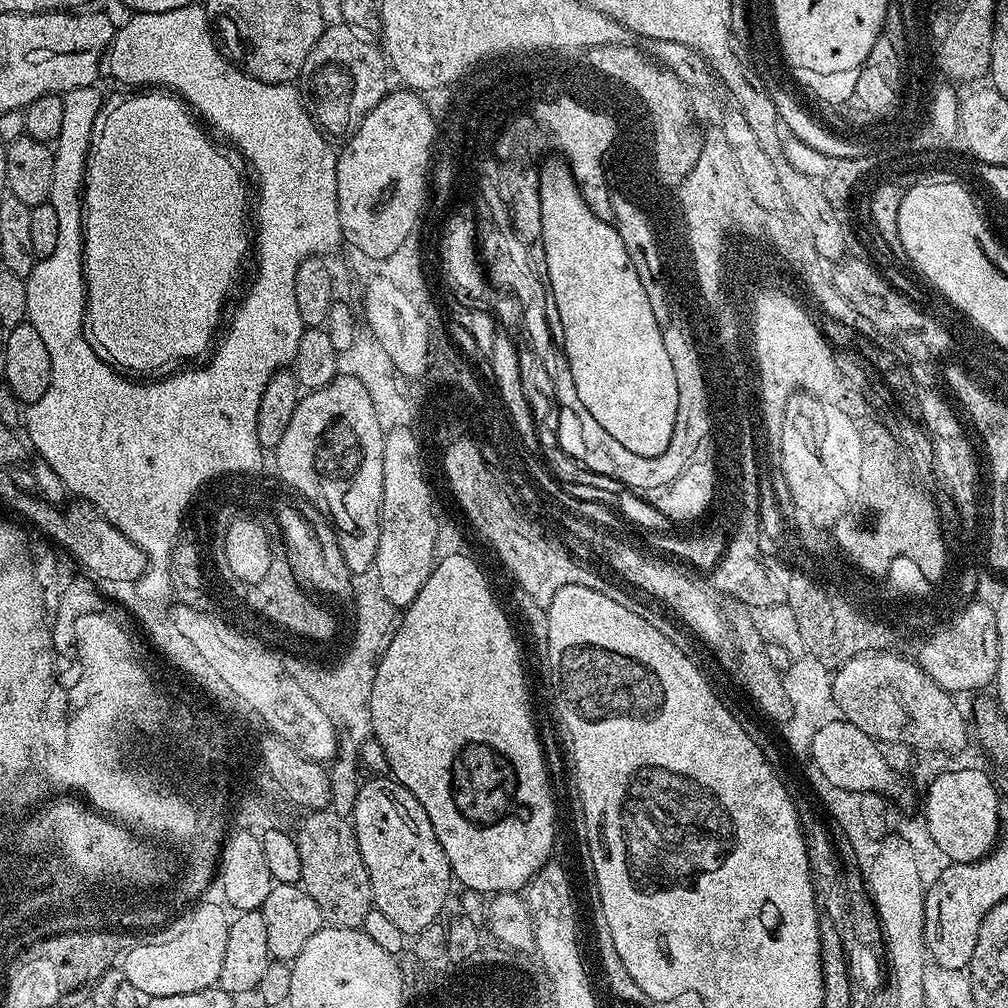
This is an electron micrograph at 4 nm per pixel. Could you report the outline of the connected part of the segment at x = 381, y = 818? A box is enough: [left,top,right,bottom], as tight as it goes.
[350,778,454,934]

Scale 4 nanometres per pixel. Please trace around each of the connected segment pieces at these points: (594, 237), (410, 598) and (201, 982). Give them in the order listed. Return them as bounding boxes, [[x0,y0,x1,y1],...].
[[539,158,678,448],[374,426,441,610],[124,902,230,997]]

